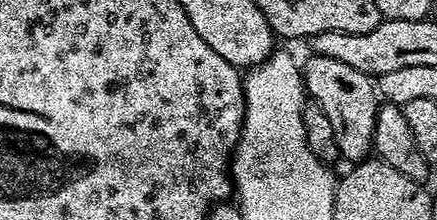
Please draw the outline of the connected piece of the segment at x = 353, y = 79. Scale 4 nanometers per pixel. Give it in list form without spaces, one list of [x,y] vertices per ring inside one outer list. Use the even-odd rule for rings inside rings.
[[[322,55],[308,56],[306,63],[303,63],[302,80],[303,85],[314,102],[320,105],[323,113],[327,115],[327,119],[331,124],[332,133],[335,136],[337,148],[339,148],[341,156],[348,162],[357,163],[364,160],[371,151],[373,145],[373,134],[375,133],[375,125],[377,124],[377,109],[379,106],[379,92],[375,86],[374,80],[370,76],[360,73],[351,65],[345,65],[341,61],[337,61],[331,57],[323,57]]]

